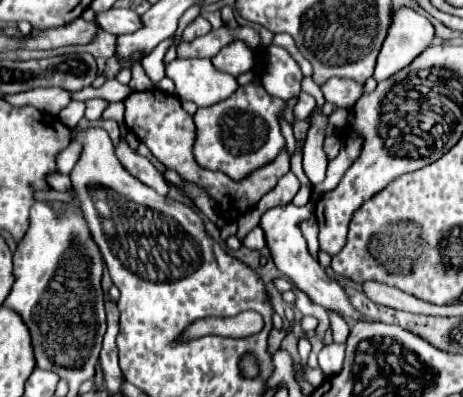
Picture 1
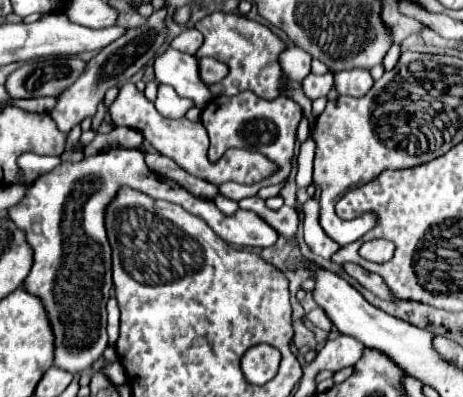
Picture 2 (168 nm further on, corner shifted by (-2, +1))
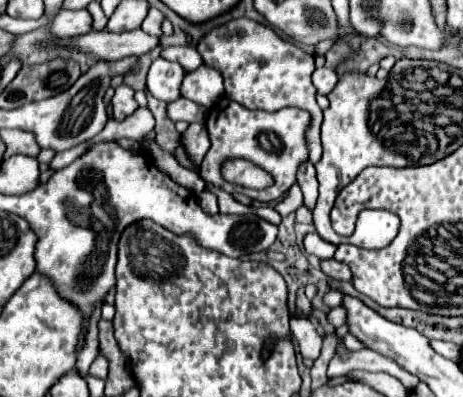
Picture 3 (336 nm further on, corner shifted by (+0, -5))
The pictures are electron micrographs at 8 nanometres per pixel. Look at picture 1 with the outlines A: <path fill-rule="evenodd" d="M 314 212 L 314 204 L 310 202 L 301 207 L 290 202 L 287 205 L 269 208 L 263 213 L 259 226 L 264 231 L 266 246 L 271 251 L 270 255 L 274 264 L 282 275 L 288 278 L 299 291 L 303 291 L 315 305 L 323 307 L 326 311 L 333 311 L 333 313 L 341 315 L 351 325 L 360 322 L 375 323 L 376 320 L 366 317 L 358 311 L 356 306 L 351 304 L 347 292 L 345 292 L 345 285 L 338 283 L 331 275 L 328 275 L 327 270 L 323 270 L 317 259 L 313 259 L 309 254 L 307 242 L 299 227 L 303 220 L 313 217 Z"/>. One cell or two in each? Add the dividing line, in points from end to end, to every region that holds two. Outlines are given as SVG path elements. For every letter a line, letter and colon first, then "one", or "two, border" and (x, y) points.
A: one

